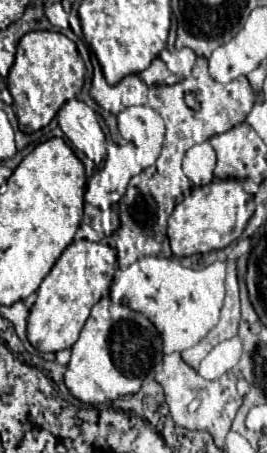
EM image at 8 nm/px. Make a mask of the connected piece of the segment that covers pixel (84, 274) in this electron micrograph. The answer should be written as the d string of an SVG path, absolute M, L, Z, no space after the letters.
M77 240L71 242L37 290L37 302L27 318L27 338L39 352L59 352L71 348L89 318L89 310L109 294L115 274L117 254L109 244Z

